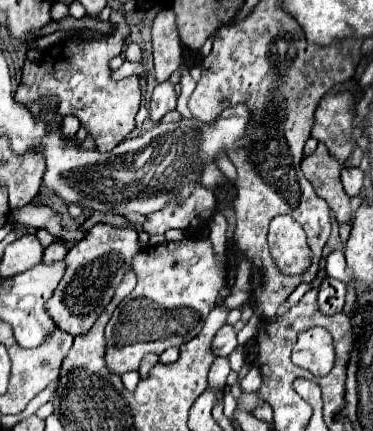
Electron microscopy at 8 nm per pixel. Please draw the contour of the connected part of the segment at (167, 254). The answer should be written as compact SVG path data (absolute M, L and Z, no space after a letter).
M209 240L163 242L155 246L155 250L143 250L139 256L135 256L133 270L137 274L137 286L129 296L125 296L119 302L119 306L115 308L105 328L105 356L103 358L105 358L105 366L117 376L129 370L139 370L139 364L145 354L151 354L151 352L161 354L171 346L179 346L195 338L201 332L205 318L215 306L219 290L225 284L225 268L217 260L213 244Z

